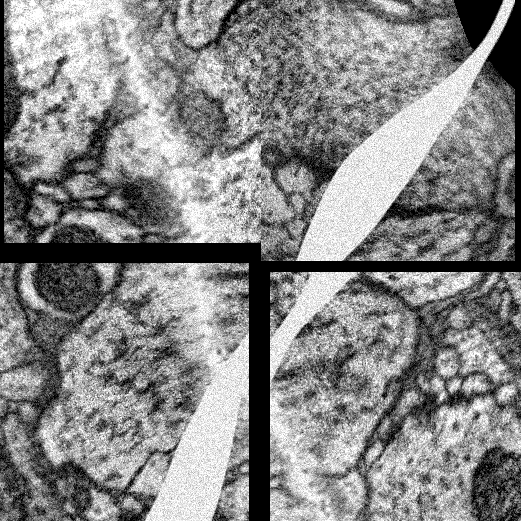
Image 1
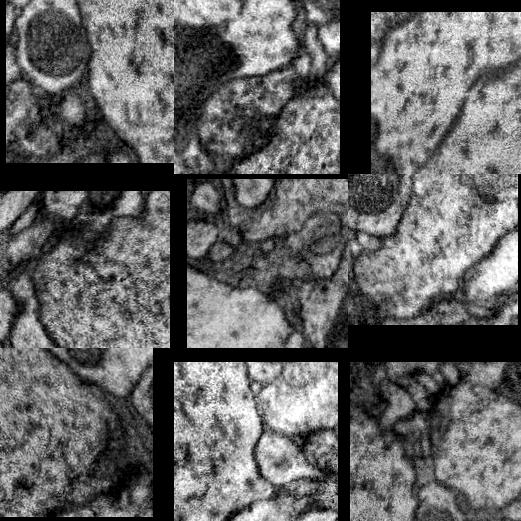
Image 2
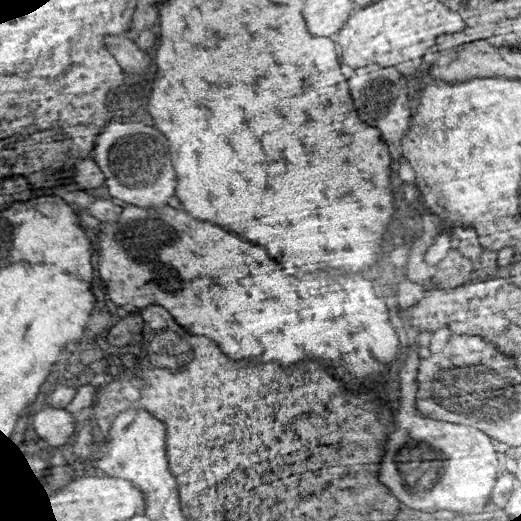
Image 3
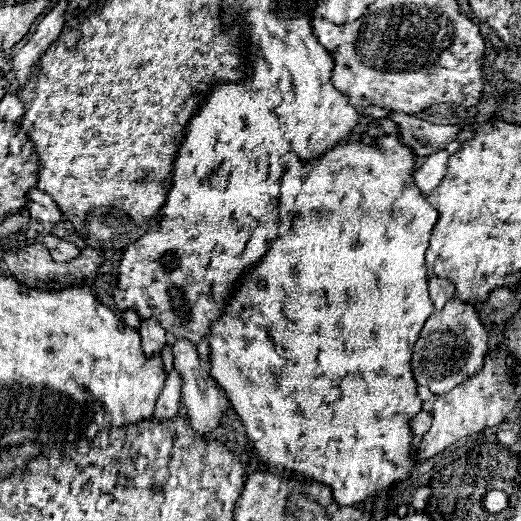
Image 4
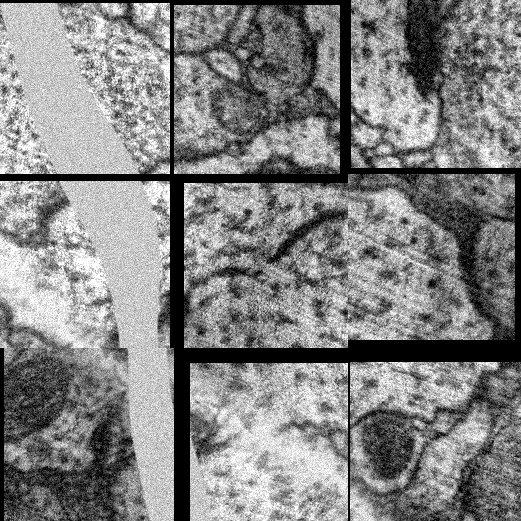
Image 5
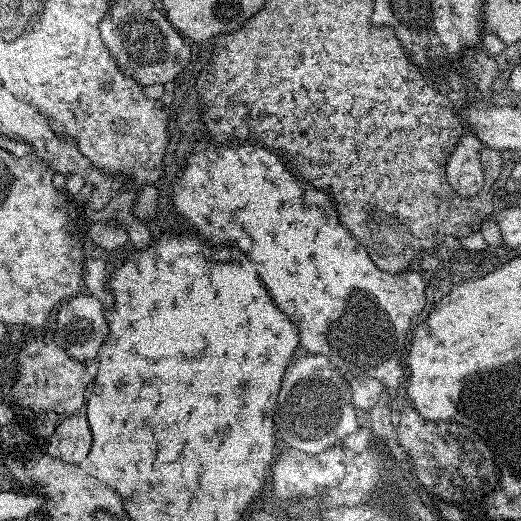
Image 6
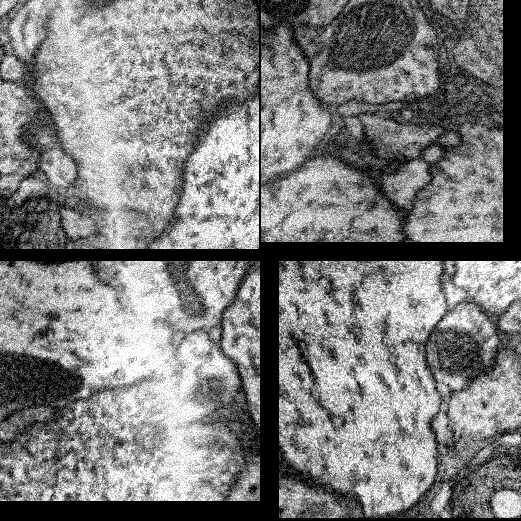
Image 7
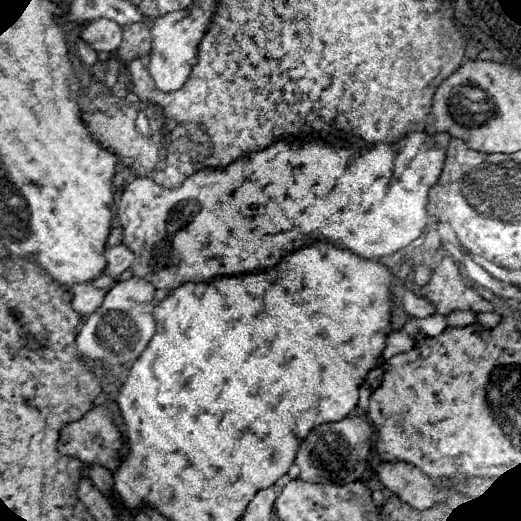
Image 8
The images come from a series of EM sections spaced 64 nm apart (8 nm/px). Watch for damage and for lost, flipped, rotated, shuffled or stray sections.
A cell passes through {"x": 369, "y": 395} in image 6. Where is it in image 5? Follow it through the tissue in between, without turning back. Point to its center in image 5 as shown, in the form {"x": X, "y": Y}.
{"x": 363, "y": 134}

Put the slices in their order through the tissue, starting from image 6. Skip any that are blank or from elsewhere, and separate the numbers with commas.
6, 2, 3, 1, 8, 7, 4, 5

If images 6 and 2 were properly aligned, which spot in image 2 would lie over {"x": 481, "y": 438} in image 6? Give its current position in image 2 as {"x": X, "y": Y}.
{"x": 213, "y": 94}

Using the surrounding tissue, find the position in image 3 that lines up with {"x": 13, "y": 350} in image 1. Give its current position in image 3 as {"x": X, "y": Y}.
{"x": 118, "y": 83}

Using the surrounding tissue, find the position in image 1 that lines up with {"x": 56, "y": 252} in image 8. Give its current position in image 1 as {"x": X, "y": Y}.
{"x": 29, "y": 157}

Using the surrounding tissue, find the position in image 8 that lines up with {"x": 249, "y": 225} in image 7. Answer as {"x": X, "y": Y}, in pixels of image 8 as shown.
{"x": 283, "y": 231}

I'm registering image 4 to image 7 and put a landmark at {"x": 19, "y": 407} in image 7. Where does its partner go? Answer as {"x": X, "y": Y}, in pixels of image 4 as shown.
{"x": 22, "y": 444}

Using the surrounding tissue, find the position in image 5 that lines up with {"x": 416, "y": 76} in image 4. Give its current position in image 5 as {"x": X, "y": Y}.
{"x": 65, "y": 410}

